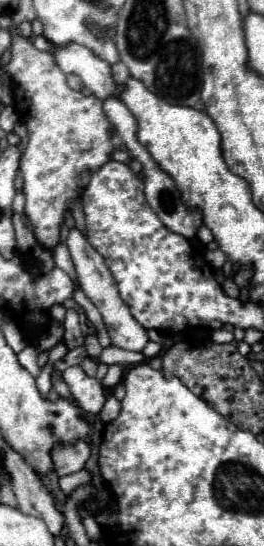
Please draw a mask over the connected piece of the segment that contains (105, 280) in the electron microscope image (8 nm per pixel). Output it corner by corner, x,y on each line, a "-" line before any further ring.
71,229
69,239
67,239
67,247
69,247
71,259
75,263
75,271
79,275
79,285
81,285
83,293
95,303
95,307
103,315
103,321
105,321
105,325
109,329
113,345
121,347
121,349
127,349
127,351
143,351
143,347
149,341
147,331
133,319
129,307
123,303
123,299
121,299
121,295
117,291
117,283
115,283
111,271
105,265
105,259
87,243
87,239
77,229

